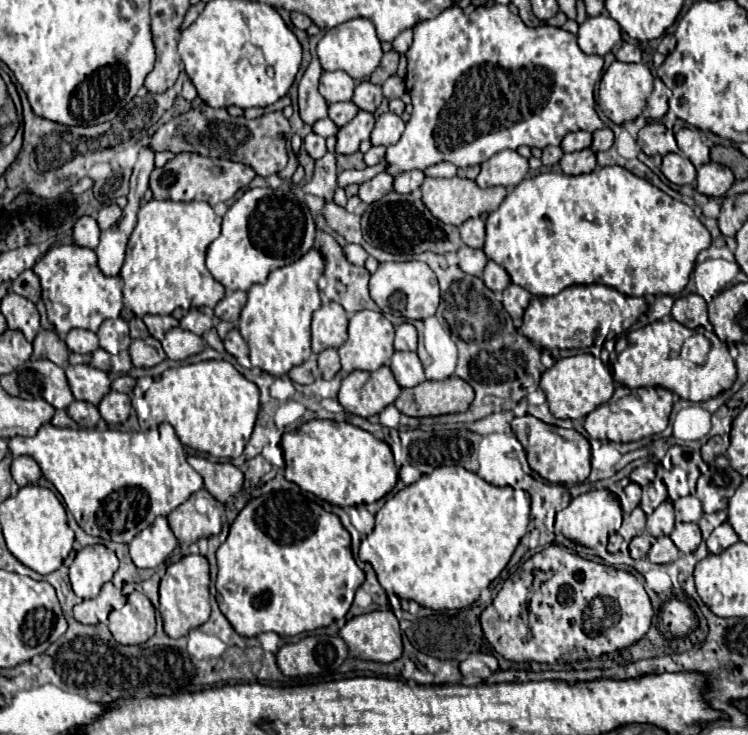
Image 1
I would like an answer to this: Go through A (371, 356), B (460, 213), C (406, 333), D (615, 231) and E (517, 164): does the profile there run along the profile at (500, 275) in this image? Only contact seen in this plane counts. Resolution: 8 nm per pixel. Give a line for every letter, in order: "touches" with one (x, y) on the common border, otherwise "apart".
A: apart
B: apart
C: apart
D: touches (501, 267)
E: apart

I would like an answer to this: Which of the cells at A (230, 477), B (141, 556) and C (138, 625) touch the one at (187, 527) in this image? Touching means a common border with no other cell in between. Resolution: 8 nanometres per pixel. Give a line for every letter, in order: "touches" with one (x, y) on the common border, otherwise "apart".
A: touches (213, 496)
B: touches (172, 531)
C: apart

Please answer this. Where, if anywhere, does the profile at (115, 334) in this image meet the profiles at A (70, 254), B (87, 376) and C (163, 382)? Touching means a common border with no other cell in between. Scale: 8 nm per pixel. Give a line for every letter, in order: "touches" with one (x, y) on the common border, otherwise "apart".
A: touches (107, 319)
B: apart
C: apart

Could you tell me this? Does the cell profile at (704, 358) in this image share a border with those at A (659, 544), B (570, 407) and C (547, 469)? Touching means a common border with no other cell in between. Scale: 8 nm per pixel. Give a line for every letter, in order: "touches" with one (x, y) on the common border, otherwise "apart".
A: apart
B: touches (611, 372)
C: apart

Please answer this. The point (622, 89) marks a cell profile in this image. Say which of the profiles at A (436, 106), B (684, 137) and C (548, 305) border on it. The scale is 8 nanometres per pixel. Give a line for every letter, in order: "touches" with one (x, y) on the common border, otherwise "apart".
A: touches (595, 96)
B: apart
C: apart

